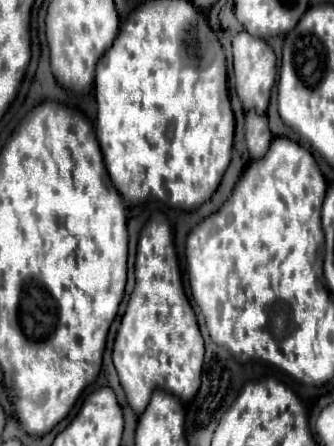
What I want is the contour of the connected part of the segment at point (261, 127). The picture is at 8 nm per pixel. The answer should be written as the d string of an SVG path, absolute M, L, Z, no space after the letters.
M256 111L246 113L246 145L252 159L264 157L272 141L272 133L268 129L266 115L258 115Z

